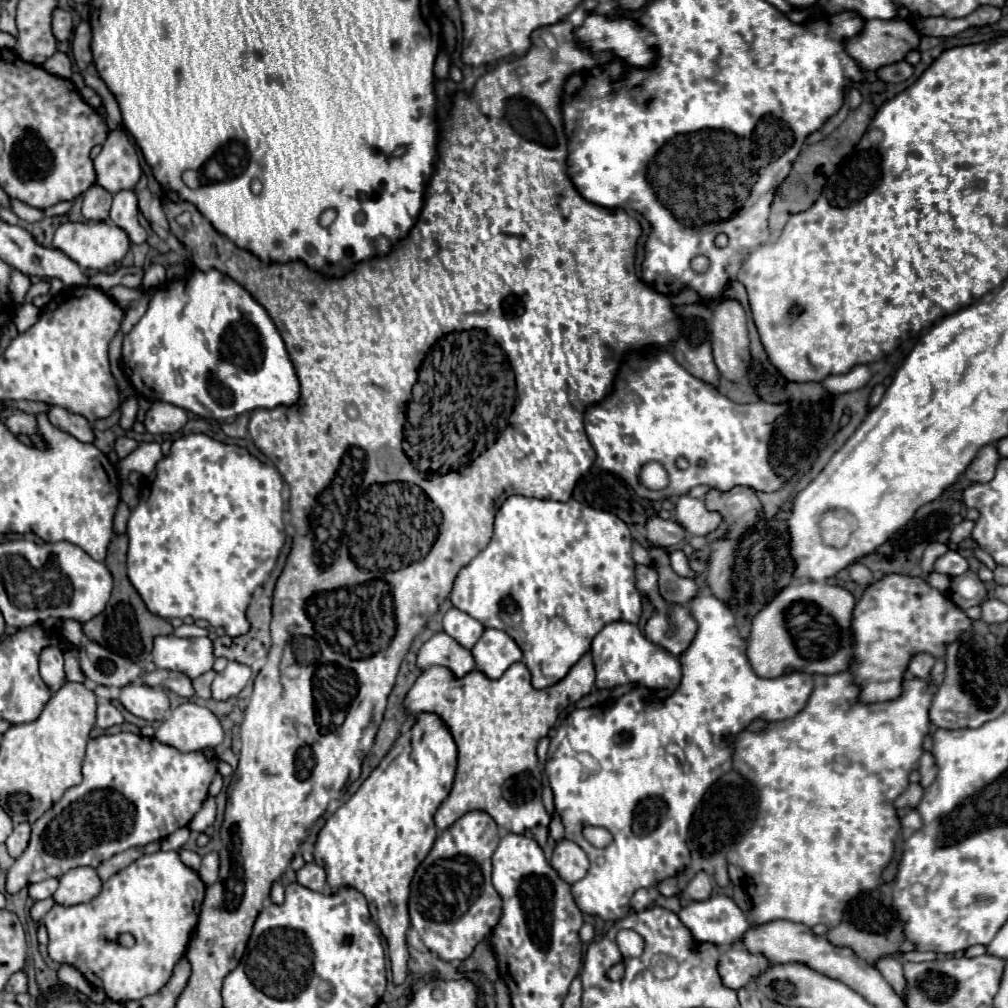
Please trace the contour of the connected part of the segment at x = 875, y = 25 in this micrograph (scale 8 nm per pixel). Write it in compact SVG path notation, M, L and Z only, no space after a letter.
M893 16L889 20L873 18L873 20L865 22L865 28L861 30L859 36L855 36L847 42L847 52L859 62L867 80L873 82L873 80L877 80L877 76L875 76L877 68L901 62L907 52L919 48L919 42L921 42L921 34L911 20L905 20L905 18L899 18L899 16Z

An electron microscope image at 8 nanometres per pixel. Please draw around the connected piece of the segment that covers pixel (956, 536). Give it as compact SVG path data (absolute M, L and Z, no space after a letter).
M963 520L963 522L959 522L959 524L951 530L951 538L949 538L949 542L959 544L961 540L965 540L965 538L971 536L971 530L973 530L973 522L971 522L971 520Z

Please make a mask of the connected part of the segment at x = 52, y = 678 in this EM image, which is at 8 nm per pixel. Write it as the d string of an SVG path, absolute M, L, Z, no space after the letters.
M45 646L41 650L39 656L39 664L41 664L41 678L45 680L45 684L49 684L49 688L55 692L57 688L61 688L61 684L65 684L65 674L63 674L63 656L61 650L57 646Z

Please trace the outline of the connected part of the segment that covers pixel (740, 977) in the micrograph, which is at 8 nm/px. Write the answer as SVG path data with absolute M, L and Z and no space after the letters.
M733 944L721 952L717 972L721 976L723 986L739 990L747 986L753 976L757 976L757 972L763 972L767 966L769 960L765 960L765 956L753 956L751 952L745 952L745 948Z

